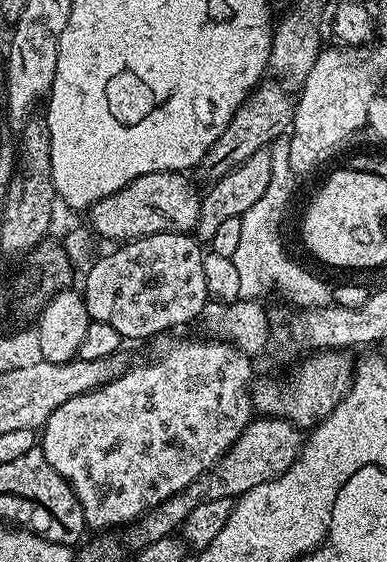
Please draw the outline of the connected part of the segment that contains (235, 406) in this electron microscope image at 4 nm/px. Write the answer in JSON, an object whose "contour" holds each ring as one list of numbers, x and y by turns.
{"contour":[[209,338,174,343,151,363,127,366,122,374,102,387,64,401,64,405,48,417,40,431,40,449,52,469,70,482,70,488,80,501,87,528,98,533,114,529,110,527,125,528,153,507,190,487,222,460,226,450,255,418,251,356,233,343]]}

